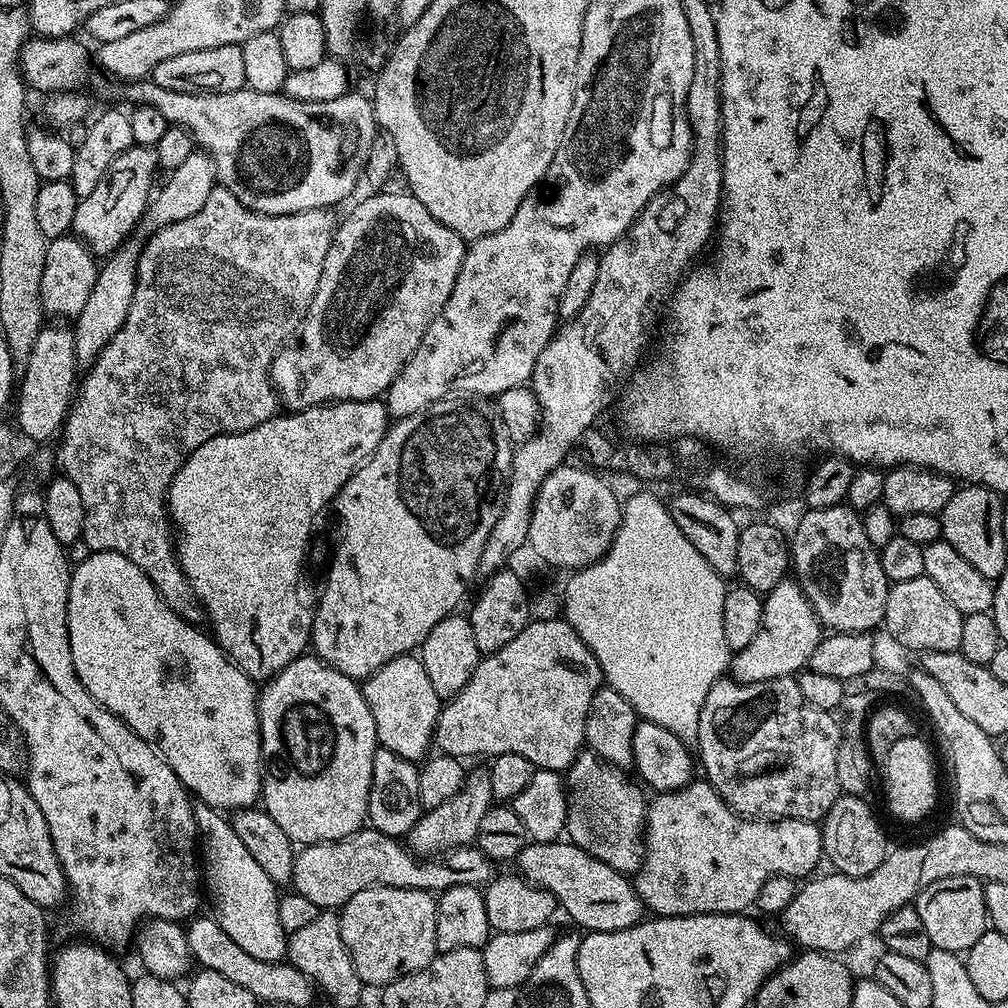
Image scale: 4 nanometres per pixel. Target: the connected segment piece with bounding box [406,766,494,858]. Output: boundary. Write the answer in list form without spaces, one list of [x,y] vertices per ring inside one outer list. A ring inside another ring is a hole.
[[[481,766],[473,772],[471,769],[464,777],[464,787],[454,798],[448,798],[446,802],[442,802],[442,806],[425,811],[418,818],[418,822],[414,822],[406,837],[407,847],[421,858],[431,858],[441,852],[475,845],[478,826],[482,826],[482,818],[486,818],[492,807],[494,801],[487,767]]]

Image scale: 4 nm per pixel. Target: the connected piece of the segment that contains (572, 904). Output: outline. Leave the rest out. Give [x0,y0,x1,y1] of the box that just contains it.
[518,842,646,932]

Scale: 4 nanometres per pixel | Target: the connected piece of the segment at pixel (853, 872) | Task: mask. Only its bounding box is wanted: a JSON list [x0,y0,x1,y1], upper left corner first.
[822,795,890,876]

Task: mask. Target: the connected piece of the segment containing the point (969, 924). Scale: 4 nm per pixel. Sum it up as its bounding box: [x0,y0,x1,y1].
[914,876,989,954]

